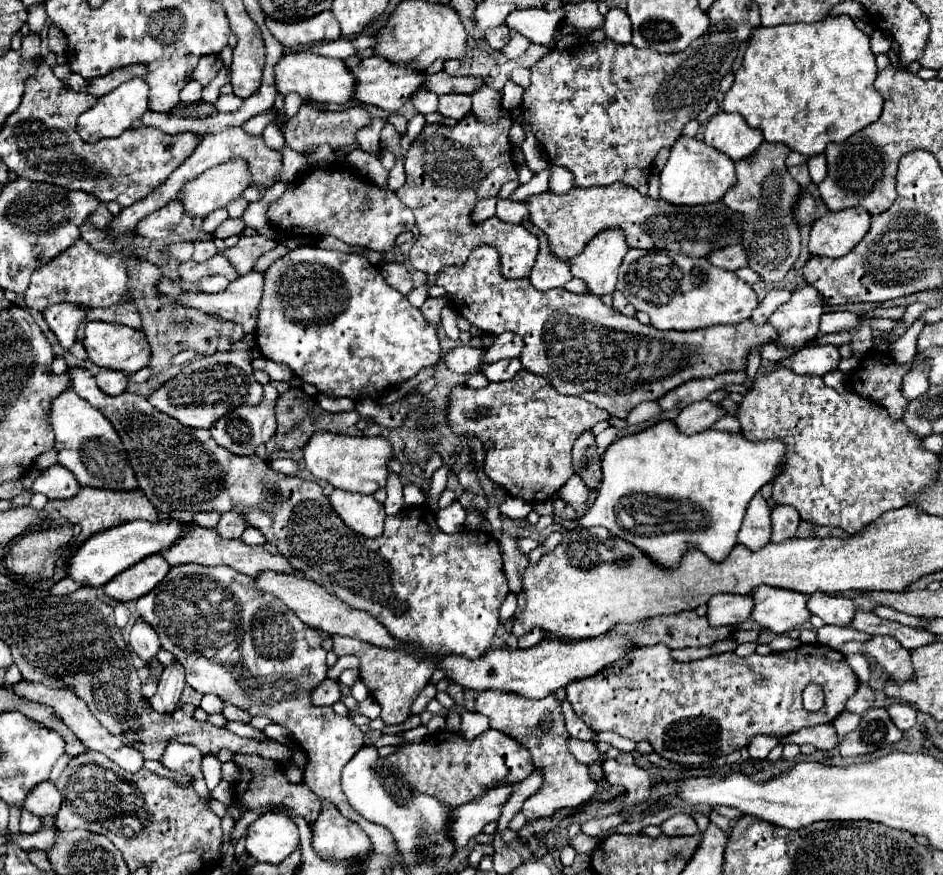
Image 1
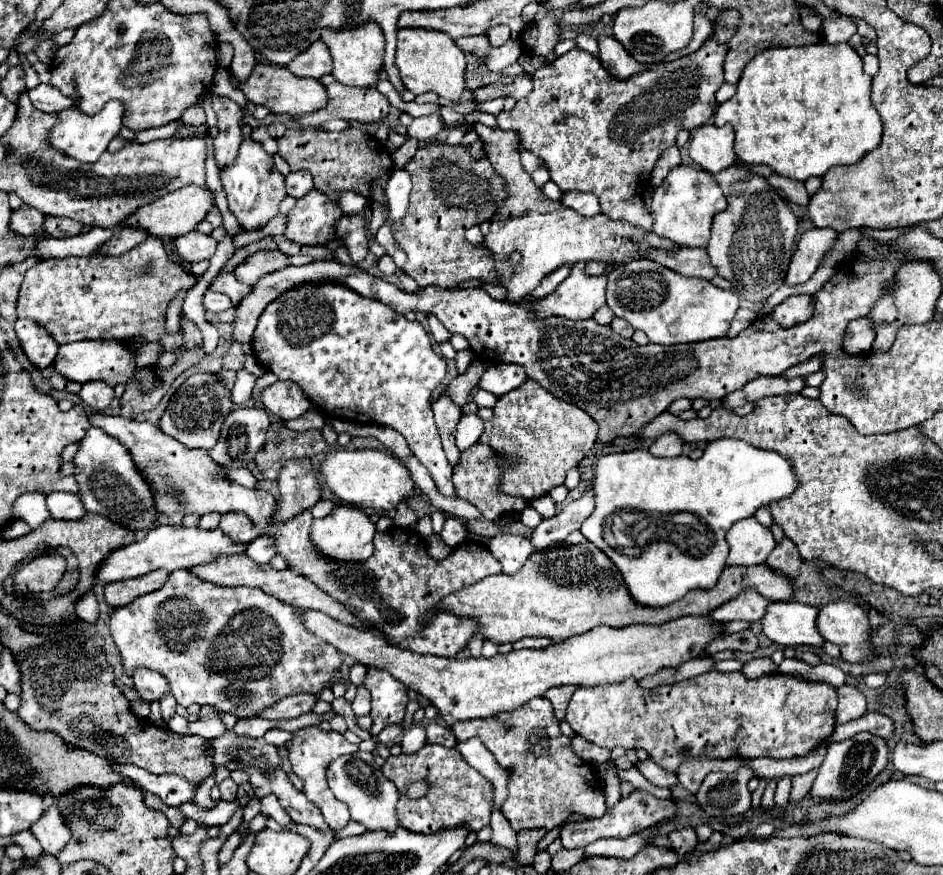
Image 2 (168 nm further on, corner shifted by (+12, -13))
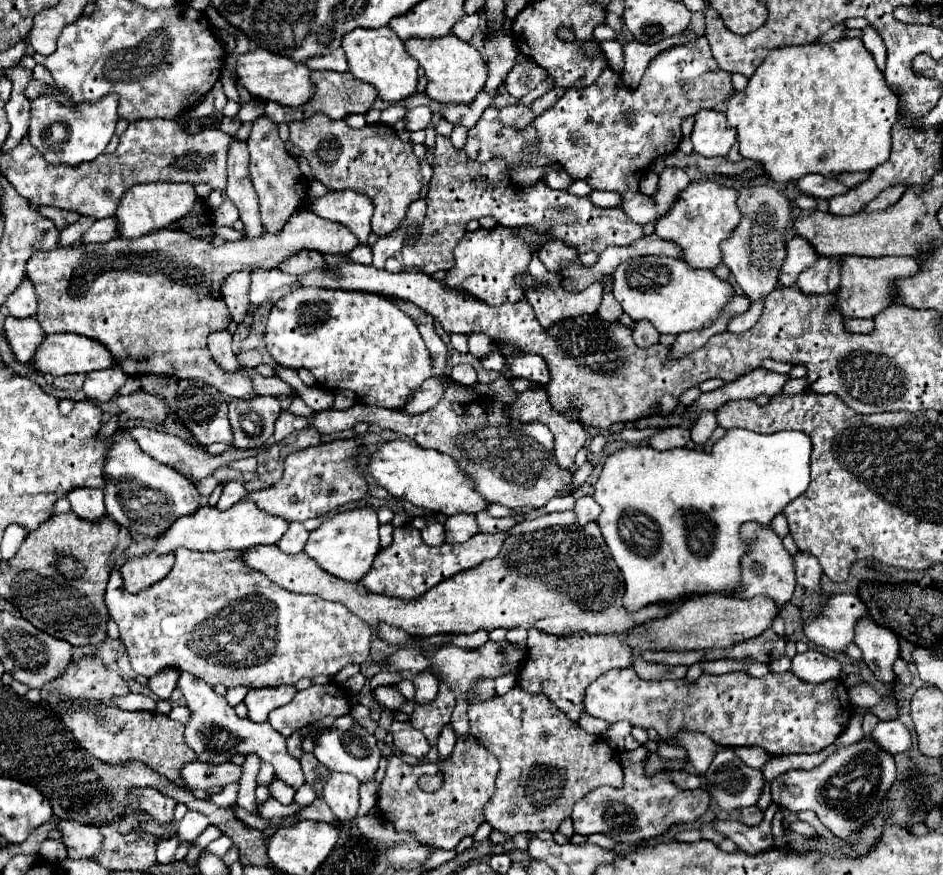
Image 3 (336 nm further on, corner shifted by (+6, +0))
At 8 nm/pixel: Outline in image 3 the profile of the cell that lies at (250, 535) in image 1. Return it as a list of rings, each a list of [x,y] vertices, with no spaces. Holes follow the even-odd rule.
[[[290,522],[286,534],[280,538],[280,542],[276,546],[284,554],[298,554],[298,552],[302,552],[302,546],[306,544],[306,538],[308,538],[308,530],[298,522]]]

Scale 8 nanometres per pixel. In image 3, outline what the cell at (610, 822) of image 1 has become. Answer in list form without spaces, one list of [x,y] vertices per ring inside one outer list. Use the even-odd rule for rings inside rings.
[[[632,764],[626,768],[622,788],[600,786],[586,794],[582,800],[578,800],[572,810],[572,822],[574,832],[582,836],[600,832],[610,834],[620,844],[640,844],[642,840],[662,834],[672,824],[692,822],[700,818],[706,812],[708,804],[710,796],[706,794],[706,790],[680,790],[670,782],[670,778],[664,772],[648,778],[644,776],[642,764]]]

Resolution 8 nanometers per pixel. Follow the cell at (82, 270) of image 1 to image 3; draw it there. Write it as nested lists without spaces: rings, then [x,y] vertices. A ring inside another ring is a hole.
[[[300,210],[292,214],[282,230],[276,234],[264,232],[262,236],[226,242],[218,248],[190,234],[162,228],[138,238],[114,238],[104,244],[76,244],[50,252],[36,252],[28,260],[26,274],[32,280],[38,298],[36,318],[40,320],[47,335],[74,332],[94,338],[108,346],[116,362],[130,376],[166,374],[176,378],[202,378],[208,384],[216,386],[222,394],[228,394],[232,398],[246,398],[254,392],[247,373],[224,372],[206,350],[206,334],[228,328],[228,322],[232,320],[226,306],[222,306],[222,300],[218,300],[218,286],[222,286],[222,280],[236,270],[250,272],[256,268],[276,268],[282,258],[288,258],[302,248],[344,254],[356,244],[358,240],[346,226],[322,220],[310,210]]]

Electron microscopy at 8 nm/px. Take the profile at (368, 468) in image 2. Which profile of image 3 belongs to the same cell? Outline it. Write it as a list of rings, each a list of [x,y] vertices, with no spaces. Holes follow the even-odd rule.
[[[388,440],[380,444],[368,462],[368,472],[376,480],[378,486],[386,488],[386,492],[398,500],[408,500],[424,510],[442,512],[442,514],[476,514],[488,506],[488,502],[474,492],[472,480],[466,478],[450,456],[442,456],[436,450],[422,450],[408,440]]]

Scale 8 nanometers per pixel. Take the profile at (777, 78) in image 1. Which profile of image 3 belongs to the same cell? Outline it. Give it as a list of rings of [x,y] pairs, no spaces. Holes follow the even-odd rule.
[[[840,38],[830,44],[812,42],[812,44],[804,44],[804,46],[782,46],[782,48],[770,50],[768,58],[750,76],[748,86],[742,92],[736,92],[730,96],[726,116],[728,116],[728,126],[736,128],[736,132],[738,132],[738,144],[740,144],[742,158],[752,158],[752,160],[764,162],[764,168],[768,170],[768,176],[772,180],[788,182],[788,180],[796,180],[810,172],[822,174],[828,178],[834,174],[840,174],[840,172],[868,172],[868,170],[874,170],[876,166],[880,166],[882,162],[886,162],[890,156],[890,128],[898,116],[898,100],[884,84],[884,74],[878,70],[874,56],[866,50],[864,42],[860,38]]]

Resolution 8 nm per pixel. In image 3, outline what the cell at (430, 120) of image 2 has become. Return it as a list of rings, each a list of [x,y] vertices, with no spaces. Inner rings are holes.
[[[418,106],[414,110],[408,110],[404,118],[406,118],[406,130],[408,132],[424,130],[432,122],[432,110],[428,106]]]

